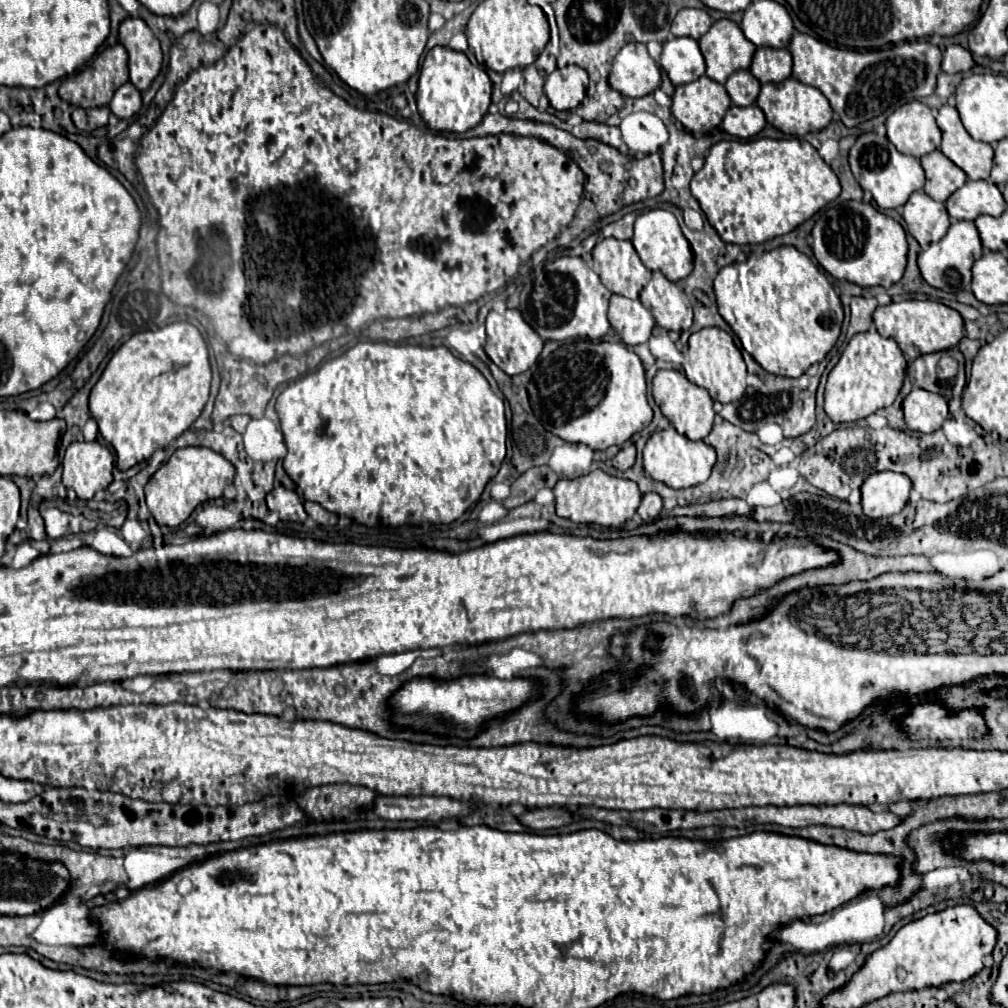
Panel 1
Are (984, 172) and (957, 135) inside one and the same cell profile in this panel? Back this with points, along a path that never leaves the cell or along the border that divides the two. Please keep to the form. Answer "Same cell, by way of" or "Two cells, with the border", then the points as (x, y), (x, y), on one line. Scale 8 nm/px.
Same cell, by way of (984, 171)

